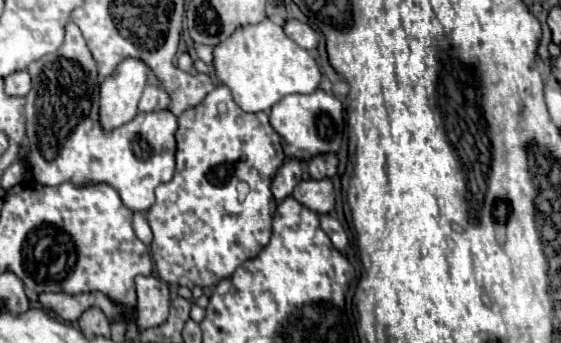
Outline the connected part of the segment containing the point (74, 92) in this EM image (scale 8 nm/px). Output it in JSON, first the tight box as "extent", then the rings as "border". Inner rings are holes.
{"extent":[26,23,176,213],"border":[[[68,23],[62,47],[56,53],[50,53],[30,63],[28,73],[32,75],[32,91],[26,97],[26,135],[32,153],[28,169],[36,175],[36,181],[42,185],[60,185],[70,181],[76,187],[86,187],[92,183],[108,183],[118,191],[122,203],[130,211],[146,213],[154,203],[154,189],[160,183],[168,183],[174,175],[176,117],[170,111],[138,113],[128,125],[122,125],[112,133],[104,133],[98,123],[96,65],[80,29],[74,23]]]}

